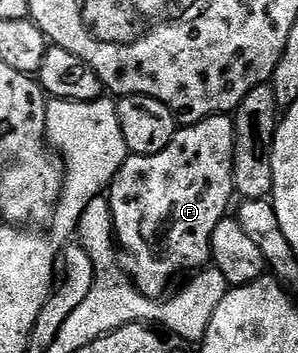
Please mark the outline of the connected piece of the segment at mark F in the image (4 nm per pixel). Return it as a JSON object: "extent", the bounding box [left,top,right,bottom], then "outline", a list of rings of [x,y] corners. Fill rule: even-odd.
{"extent":[109,114,235,298],"outline":[[[227,114],[210,116],[196,124],[180,127],[169,146],[165,146],[165,150],[157,154],[128,155],[121,170],[117,170],[117,174],[111,179],[109,199],[115,239],[126,259],[127,256],[131,259],[129,275],[135,281],[135,287],[145,295],[152,298],[162,297],[168,291],[166,288],[170,286],[174,276],[179,276],[182,272],[191,274],[211,264],[211,235],[228,215],[227,207],[235,196],[234,145],[234,119]]]}

